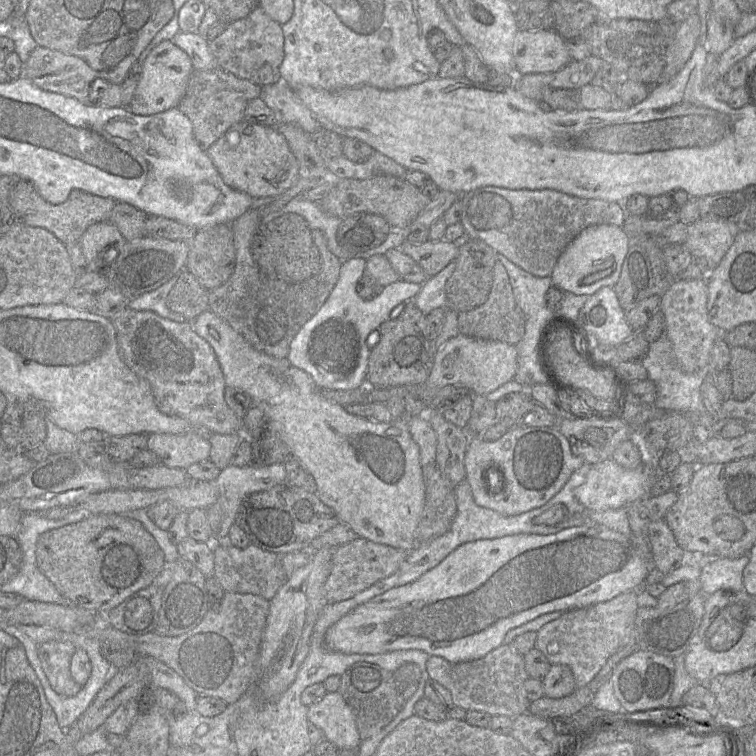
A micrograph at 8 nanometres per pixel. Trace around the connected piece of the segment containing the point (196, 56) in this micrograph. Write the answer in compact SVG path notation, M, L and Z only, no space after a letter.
M179 31L172 41L187 53L194 70L212 70L219 68L218 61L210 50L208 40L199 33Z

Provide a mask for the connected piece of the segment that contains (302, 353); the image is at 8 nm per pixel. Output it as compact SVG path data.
M365 259L342 261L339 279L320 310L299 330L290 344L287 359L307 372L322 389L352 390L366 387L370 350L379 339L380 325L401 303L413 301L421 285L398 280L383 287L374 299L365 301L356 292L356 285L365 271Z

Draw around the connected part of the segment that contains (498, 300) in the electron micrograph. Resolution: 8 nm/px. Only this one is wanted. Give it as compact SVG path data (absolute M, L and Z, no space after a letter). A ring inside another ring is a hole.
M497 260L494 265L493 284L486 302L470 311L458 313L457 321L460 334L465 336L512 345L523 338L526 316L514 298L508 273L501 262Z

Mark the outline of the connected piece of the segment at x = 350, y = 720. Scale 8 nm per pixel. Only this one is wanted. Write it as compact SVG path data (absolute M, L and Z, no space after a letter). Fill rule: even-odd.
M338 691L327 692L309 706L307 716L311 724L324 732L326 740L340 750L356 750L362 742L355 715Z

